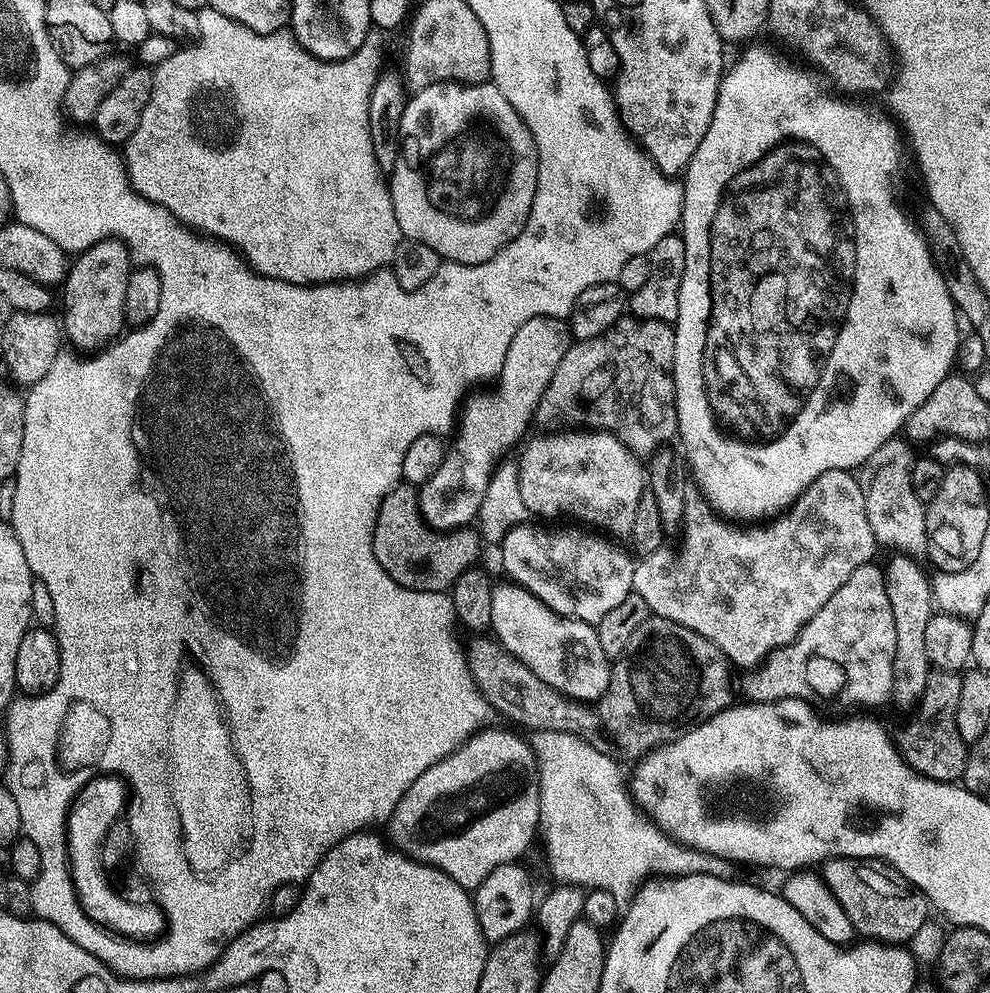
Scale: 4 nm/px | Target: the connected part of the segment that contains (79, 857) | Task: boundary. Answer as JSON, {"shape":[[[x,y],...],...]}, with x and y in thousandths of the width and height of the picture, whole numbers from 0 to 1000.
{"shape":[[[101,785],[101,790],[93,790],[89,798],[85,798],[89,806],[77,806],[73,809],[73,819],[69,829],[69,838],[73,842],[73,858],[71,865],[77,878],[77,890],[81,894],[77,903],[93,914],[93,922],[101,922],[101,926],[109,926],[113,935],[125,935],[125,939],[158,939],[162,935],[162,922],[158,918],[145,918],[145,914],[129,914],[129,910],[121,910],[117,902],[109,902],[105,898],[105,890],[101,890],[101,878],[97,878],[97,846],[101,846],[101,826],[105,826],[105,810],[121,810],[121,794],[113,790],[113,785]]]}

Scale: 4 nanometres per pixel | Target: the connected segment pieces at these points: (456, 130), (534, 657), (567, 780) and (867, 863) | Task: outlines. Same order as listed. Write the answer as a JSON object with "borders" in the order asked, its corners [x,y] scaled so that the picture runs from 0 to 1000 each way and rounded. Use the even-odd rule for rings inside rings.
{"borders":[[[[449,83],[446,85],[435,85],[423,90],[420,97],[411,102],[408,106],[408,114],[402,126],[402,148],[400,150],[400,162],[394,170],[396,177],[396,189],[394,185],[394,196],[396,199],[396,215],[400,221],[400,227],[404,230],[405,239],[408,242],[418,242],[422,246],[429,246],[435,254],[439,254],[445,263],[454,266],[486,266],[503,252],[510,250],[531,228],[531,220],[535,220],[535,211],[539,203],[541,194],[541,184],[543,183],[543,151],[539,147],[539,139],[531,127],[531,123],[507,99],[507,95],[501,86],[496,83],[486,83],[483,85],[463,85],[460,83]]],[[[515,586],[497,593],[496,635],[505,650],[523,663],[560,695],[576,705],[601,707],[610,700],[618,682],[616,666],[608,659],[601,631],[557,616],[545,604]]],[[[551,737],[542,745],[545,746],[540,746],[539,756],[543,776],[545,778],[545,832],[543,838],[547,846],[549,842],[549,858],[554,861],[554,874],[566,885],[563,887],[565,887],[567,891],[585,892],[590,896],[607,894],[616,900],[620,900],[620,904],[623,908],[634,908],[637,907],[647,888],[662,883],[664,880],[671,884],[710,881],[734,883],[736,881],[736,867],[729,865],[728,862],[718,862],[716,858],[707,858],[704,854],[695,854],[692,850],[684,850],[679,843],[669,837],[649,817],[644,816],[639,803],[636,801],[636,794],[632,789],[632,781],[626,778],[627,770],[623,768],[619,762],[608,759],[601,751],[594,748],[593,745],[587,745],[586,742],[578,740],[577,737]]],[[[833,866],[830,871],[830,885],[849,910],[864,938],[881,949],[900,953],[912,952],[917,949],[913,947],[919,946],[932,933],[933,925],[939,919],[935,903],[903,875],[887,866]]]]}

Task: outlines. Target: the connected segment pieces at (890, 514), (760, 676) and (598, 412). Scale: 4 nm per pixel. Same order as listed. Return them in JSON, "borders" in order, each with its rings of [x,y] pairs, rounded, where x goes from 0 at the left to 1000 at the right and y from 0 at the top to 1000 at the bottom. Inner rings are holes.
{"borders":[[[[913,441],[896,443],[871,469],[867,482],[873,488],[873,501],[875,502],[875,522],[879,522],[879,534],[883,534],[886,545],[890,549],[899,548],[901,553],[908,557],[916,558],[922,562],[929,562],[937,554],[937,535],[935,534],[935,508],[925,501],[925,491],[921,488],[923,481],[923,461],[921,465],[922,448]]],[[[878,566],[867,570],[842,599],[797,649],[791,649],[777,657],[767,669],[753,676],[752,686],[745,693],[752,696],[751,704],[766,709],[783,709],[785,705],[815,705],[821,711],[837,709],[842,716],[861,719],[864,713],[885,713],[902,704],[903,687],[903,614],[899,614],[899,602],[895,602],[893,574],[888,567]]],[[[628,320],[604,340],[581,343],[543,405],[540,430],[562,433],[565,427],[574,427],[570,429],[578,433],[617,435],[643,461],[662,459],[685,439],[679,384],[682,351],[680,327],[641,320]]]]}

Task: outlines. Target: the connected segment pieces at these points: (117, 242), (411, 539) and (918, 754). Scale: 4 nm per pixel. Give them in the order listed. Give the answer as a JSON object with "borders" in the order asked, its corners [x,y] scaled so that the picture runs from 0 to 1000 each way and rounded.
{"borders":[[[[121,240],[101,242],[70,265],[69,276],[63,283],[66,306],[63,334],[68,341],[70,338],[78,346],[78,351],[100,351],[120,339],[126,329],[125,301],[131,273],[128,248]]],[[[401,489],[394,495],[389,495],[382,505],[382,510],[390,512],[379,513],[380,529],[376,532],[376,560],[380,568],[385,572],[387,579],[397,587],[414,594],[423,596],[438,596],[448,598],[456,593],[457,587],[470,576],[478,571],[485,560],[485,548],[487,544],[476,531],[460,533],[456,536],[441,536],[431,532],[424,522],[422,515],[422,495],[416,489]]],[[[942,675],[937,680],[935,695],[929,700],[928,706],[924,710],[923,716],[925,718],[922,719],[921,726],[909,738],[904,738],[903,748],[909,754],[913,767],[922,773],[927,780],[955,788],[966,788],[973,782],[980,753],[968,739],[966,720],[968,719],[968,702],[971,700],[972,684],[967,678]]]]}

